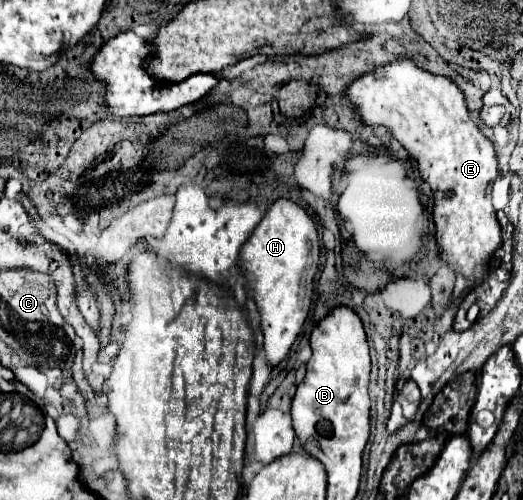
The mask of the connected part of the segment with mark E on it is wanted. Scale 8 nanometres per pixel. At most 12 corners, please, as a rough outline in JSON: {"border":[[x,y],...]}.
{"border":[[414,61],[348,99],[418,161],[440,261],[484,277],[500,247],[494,145],[462,91]]}

